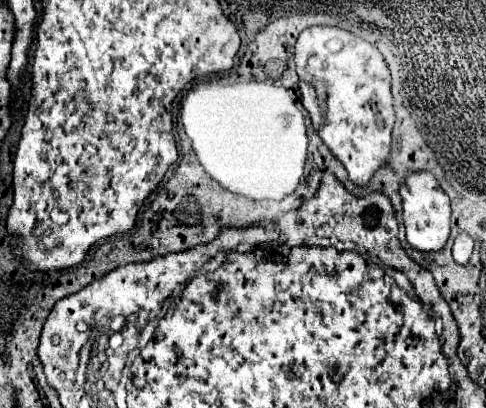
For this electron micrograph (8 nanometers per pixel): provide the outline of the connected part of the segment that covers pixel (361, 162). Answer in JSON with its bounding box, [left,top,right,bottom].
[294,25,396,187]

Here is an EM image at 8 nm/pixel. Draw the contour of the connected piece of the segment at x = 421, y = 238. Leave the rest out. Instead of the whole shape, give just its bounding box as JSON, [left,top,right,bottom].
[400,171,450,253]

